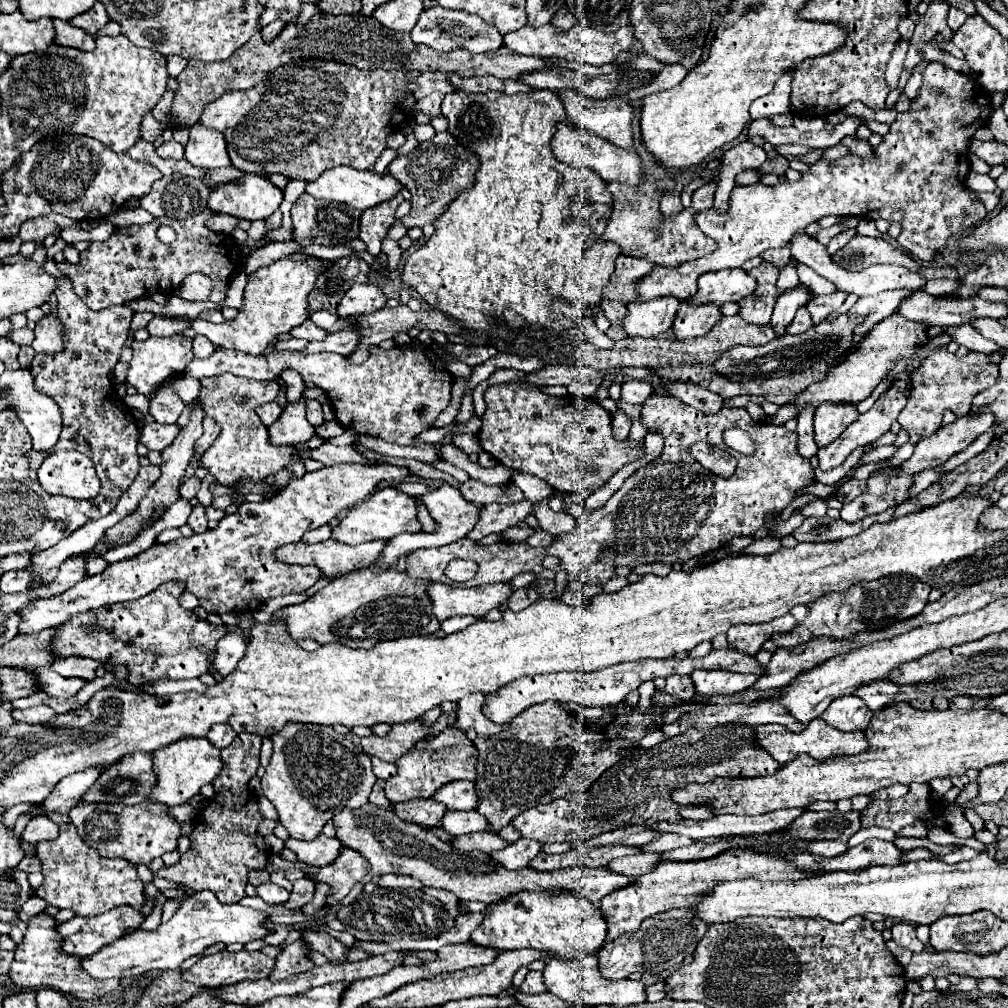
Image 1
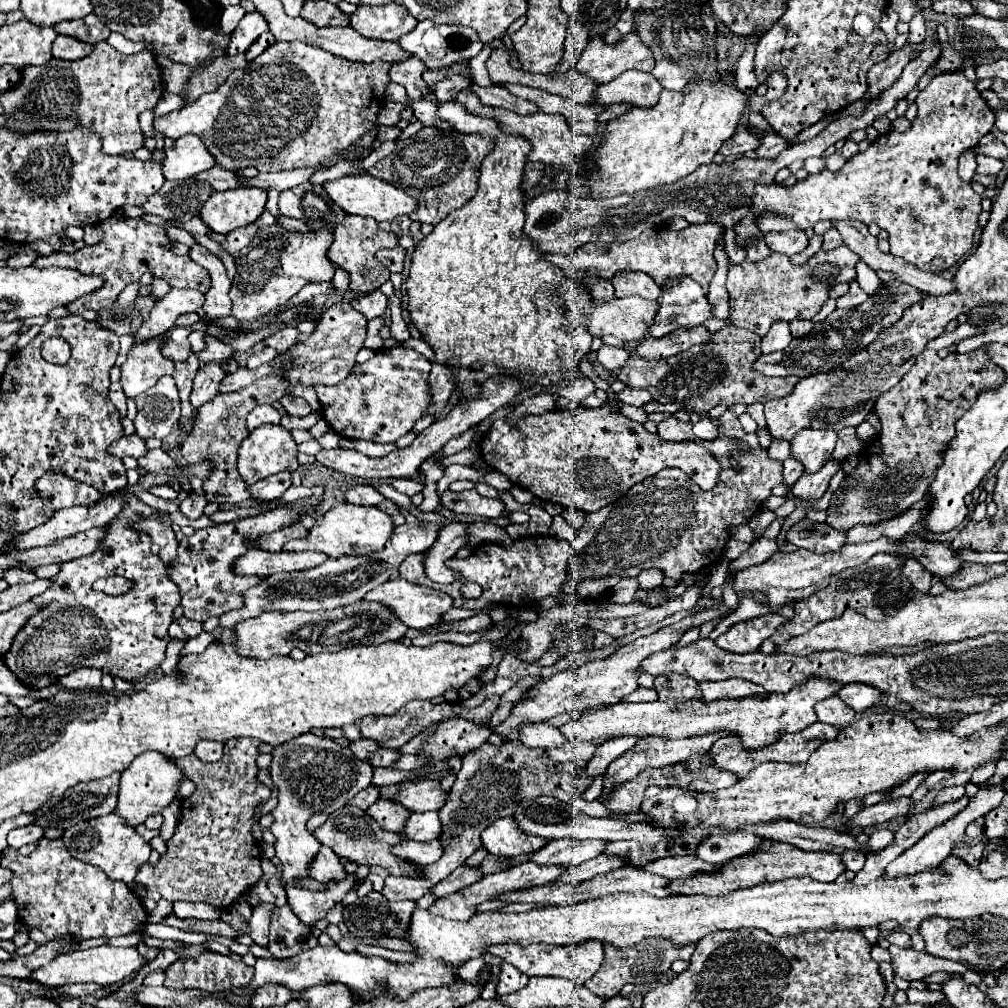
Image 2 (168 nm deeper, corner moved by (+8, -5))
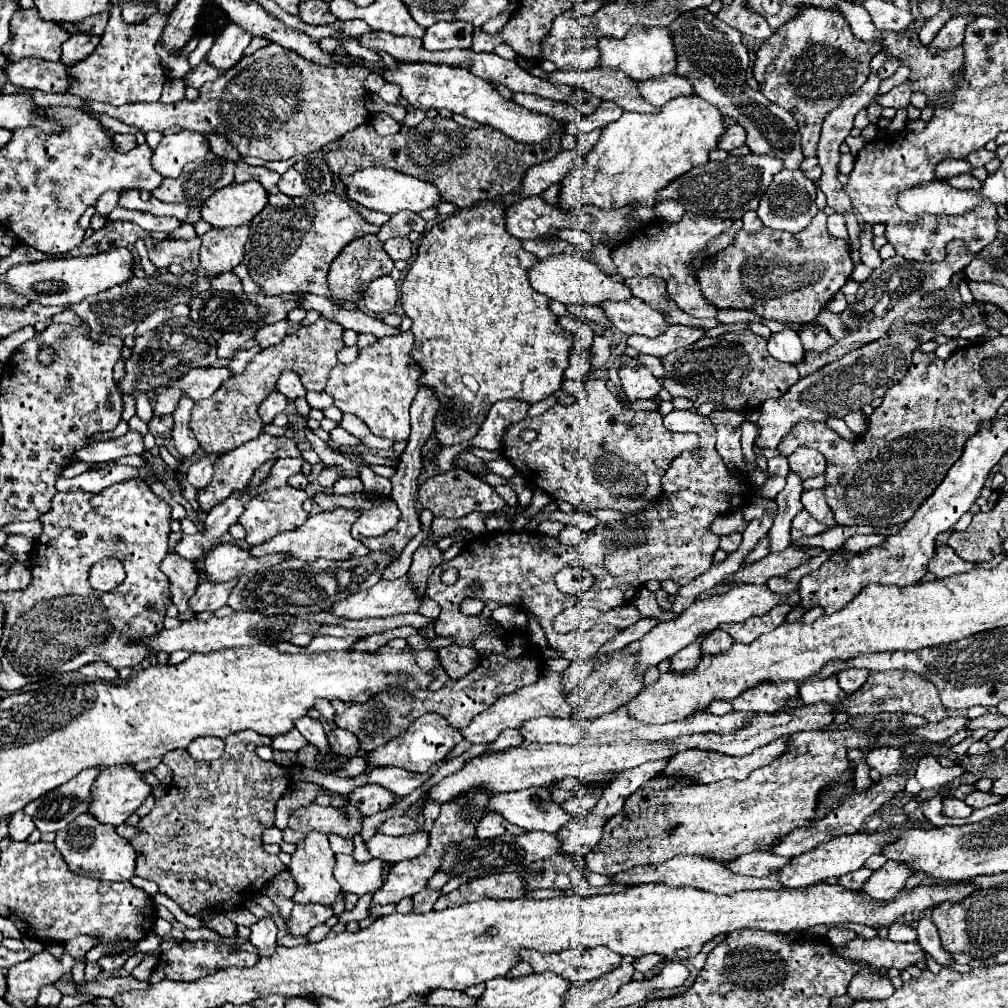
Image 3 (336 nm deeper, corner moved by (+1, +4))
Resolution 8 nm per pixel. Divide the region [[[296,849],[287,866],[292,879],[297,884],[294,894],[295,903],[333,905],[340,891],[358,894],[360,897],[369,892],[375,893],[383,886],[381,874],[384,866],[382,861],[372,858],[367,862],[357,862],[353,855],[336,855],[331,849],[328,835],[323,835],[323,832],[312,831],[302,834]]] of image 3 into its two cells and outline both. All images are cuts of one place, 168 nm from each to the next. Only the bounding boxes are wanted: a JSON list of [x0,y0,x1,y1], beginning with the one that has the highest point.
[[287,831,341,905],[334,854,384,897]]

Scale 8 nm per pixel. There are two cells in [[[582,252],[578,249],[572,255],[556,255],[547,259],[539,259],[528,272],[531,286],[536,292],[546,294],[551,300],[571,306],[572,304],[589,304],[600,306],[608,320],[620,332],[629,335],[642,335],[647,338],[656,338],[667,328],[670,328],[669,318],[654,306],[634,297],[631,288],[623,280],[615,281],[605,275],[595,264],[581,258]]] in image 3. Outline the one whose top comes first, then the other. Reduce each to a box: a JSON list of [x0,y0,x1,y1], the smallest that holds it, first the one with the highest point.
[[528,249,634,306],[600,298,670,338]]

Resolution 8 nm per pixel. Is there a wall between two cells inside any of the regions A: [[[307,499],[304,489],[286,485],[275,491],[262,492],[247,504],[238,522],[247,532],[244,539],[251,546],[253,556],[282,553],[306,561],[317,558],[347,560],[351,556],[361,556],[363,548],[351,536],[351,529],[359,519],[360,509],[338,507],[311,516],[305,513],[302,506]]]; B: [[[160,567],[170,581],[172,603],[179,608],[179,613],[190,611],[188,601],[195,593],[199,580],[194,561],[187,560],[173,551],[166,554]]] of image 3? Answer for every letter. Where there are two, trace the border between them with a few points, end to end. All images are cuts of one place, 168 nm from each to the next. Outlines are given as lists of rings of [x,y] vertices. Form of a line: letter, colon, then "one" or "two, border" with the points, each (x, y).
A: two, border (308, 515), (294, 529), (281, 531), (266, 542), (258, 543), (251, 547)
B: one

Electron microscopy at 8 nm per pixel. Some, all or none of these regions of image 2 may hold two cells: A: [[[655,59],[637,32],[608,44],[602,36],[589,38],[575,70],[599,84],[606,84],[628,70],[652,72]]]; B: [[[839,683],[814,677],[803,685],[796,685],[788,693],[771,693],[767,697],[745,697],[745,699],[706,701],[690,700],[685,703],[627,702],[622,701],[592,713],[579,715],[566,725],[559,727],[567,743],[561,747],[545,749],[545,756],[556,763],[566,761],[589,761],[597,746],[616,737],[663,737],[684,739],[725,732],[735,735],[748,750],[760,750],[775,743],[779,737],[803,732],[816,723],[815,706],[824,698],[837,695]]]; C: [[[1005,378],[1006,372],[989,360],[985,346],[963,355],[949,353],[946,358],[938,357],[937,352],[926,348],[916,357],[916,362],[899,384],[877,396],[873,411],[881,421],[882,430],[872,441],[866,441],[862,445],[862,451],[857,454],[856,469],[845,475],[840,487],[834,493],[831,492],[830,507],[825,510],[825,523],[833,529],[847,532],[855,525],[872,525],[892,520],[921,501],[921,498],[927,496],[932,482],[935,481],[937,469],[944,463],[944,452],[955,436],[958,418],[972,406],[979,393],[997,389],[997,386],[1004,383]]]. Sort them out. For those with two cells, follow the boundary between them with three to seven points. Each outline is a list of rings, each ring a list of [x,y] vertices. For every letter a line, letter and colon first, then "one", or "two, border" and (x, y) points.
A: one
B: two, border (567, 742), (586, 740), (597, 745)
C: one

